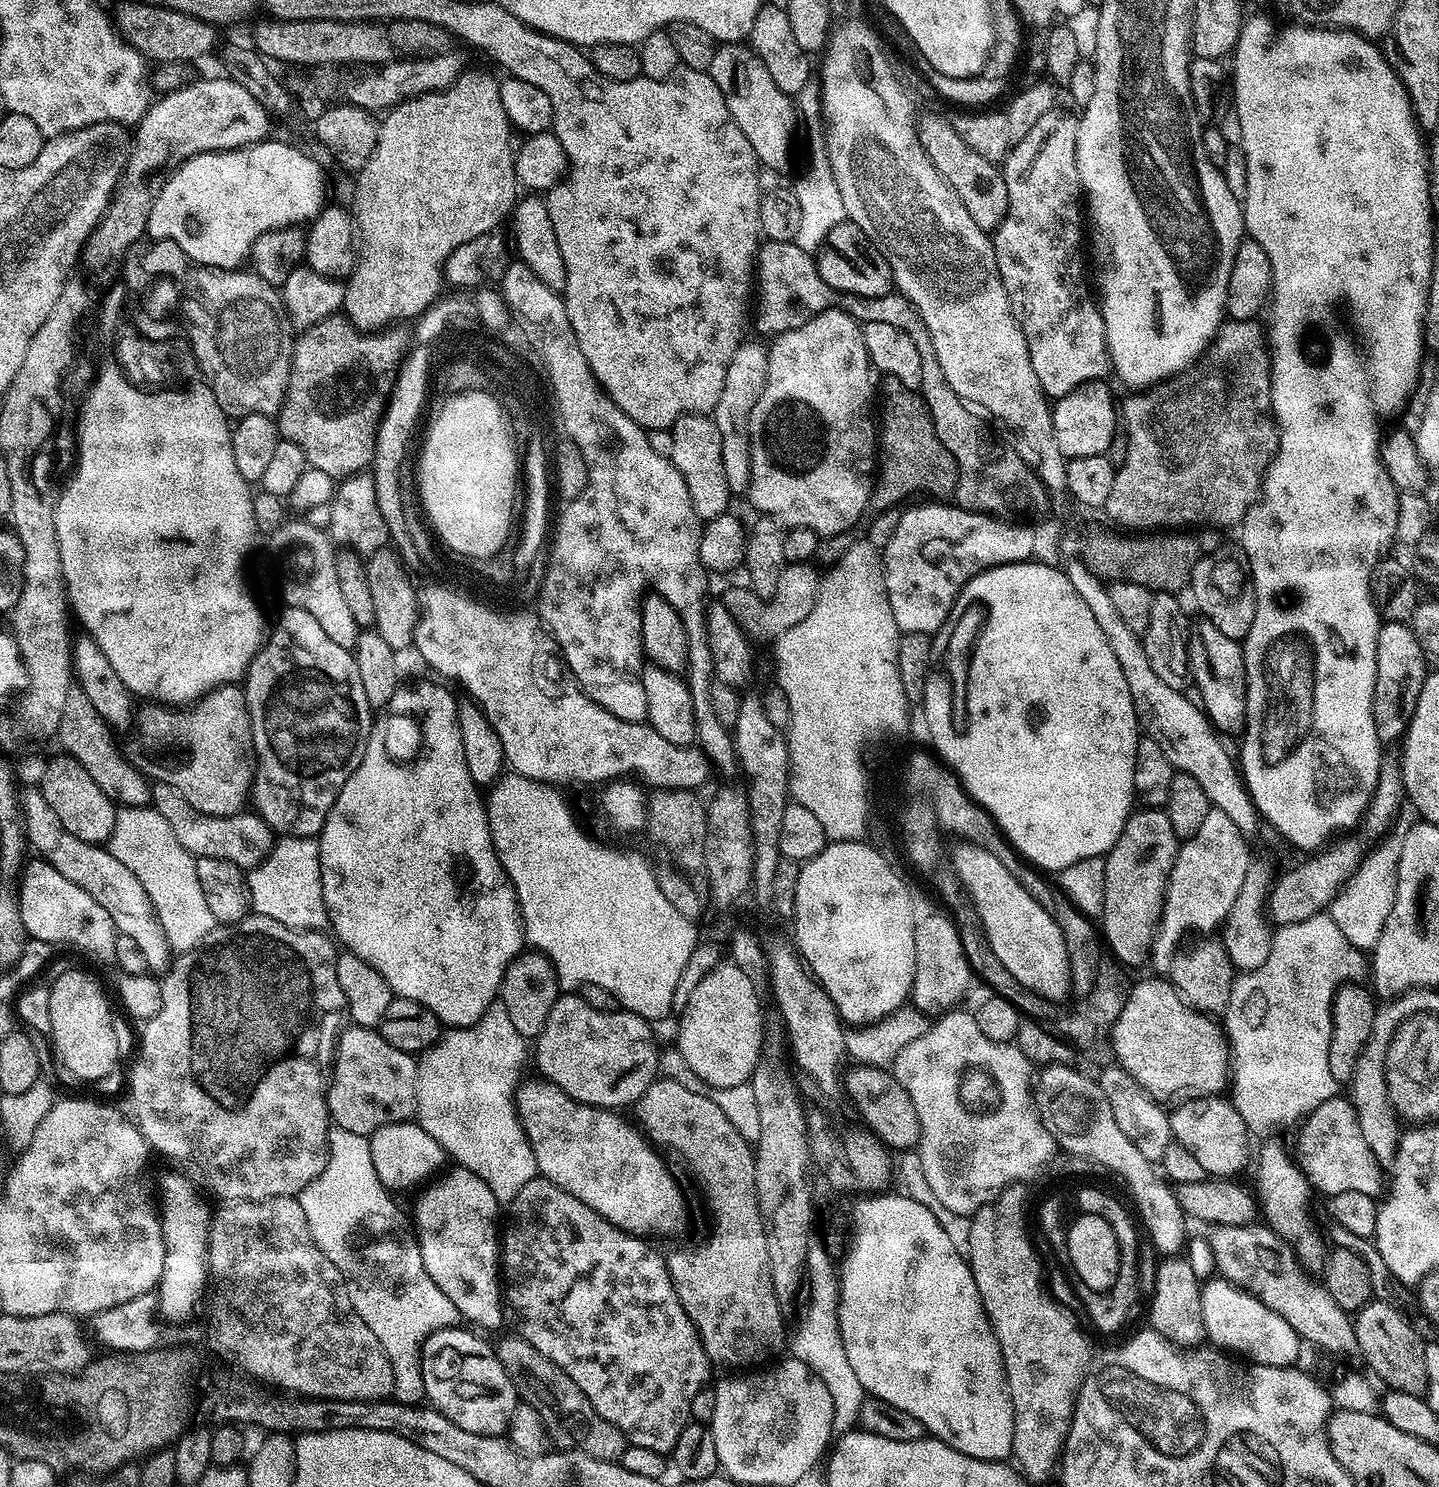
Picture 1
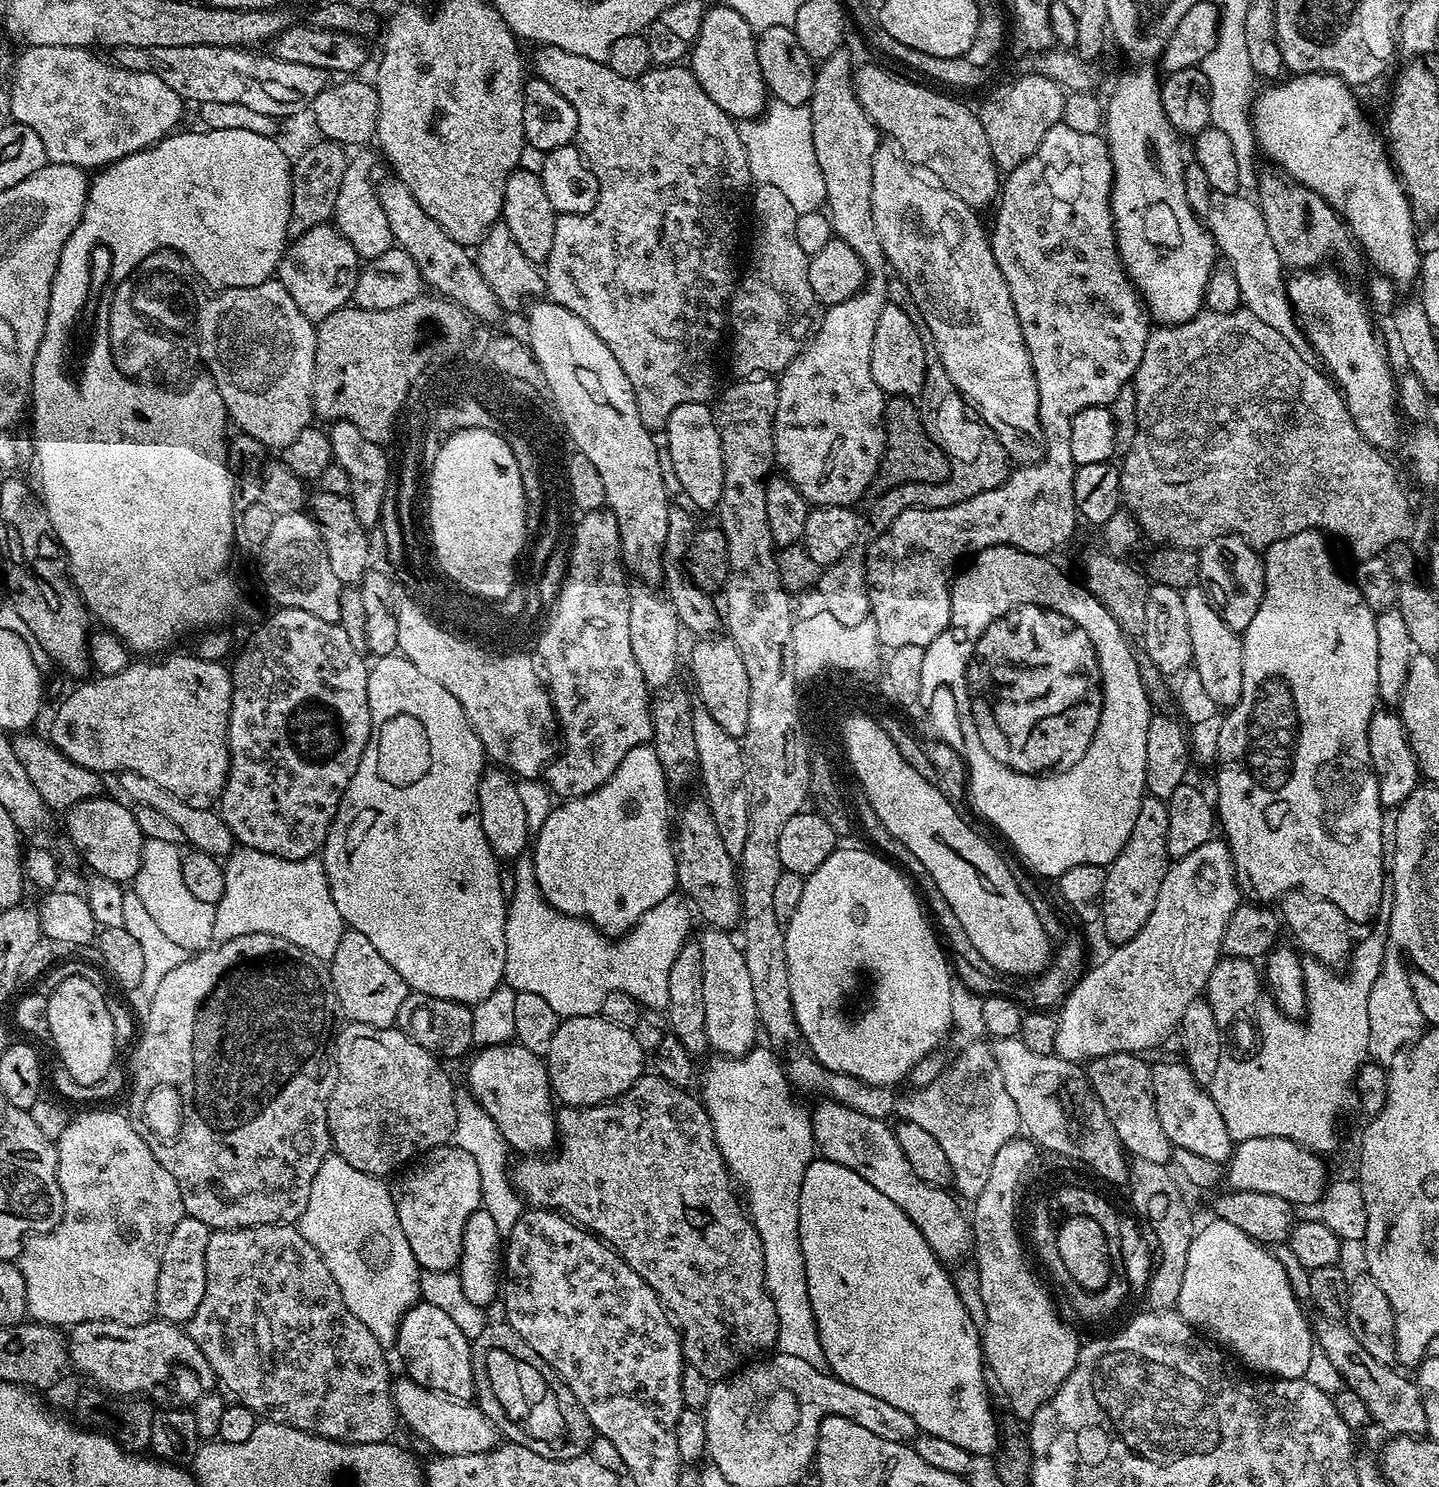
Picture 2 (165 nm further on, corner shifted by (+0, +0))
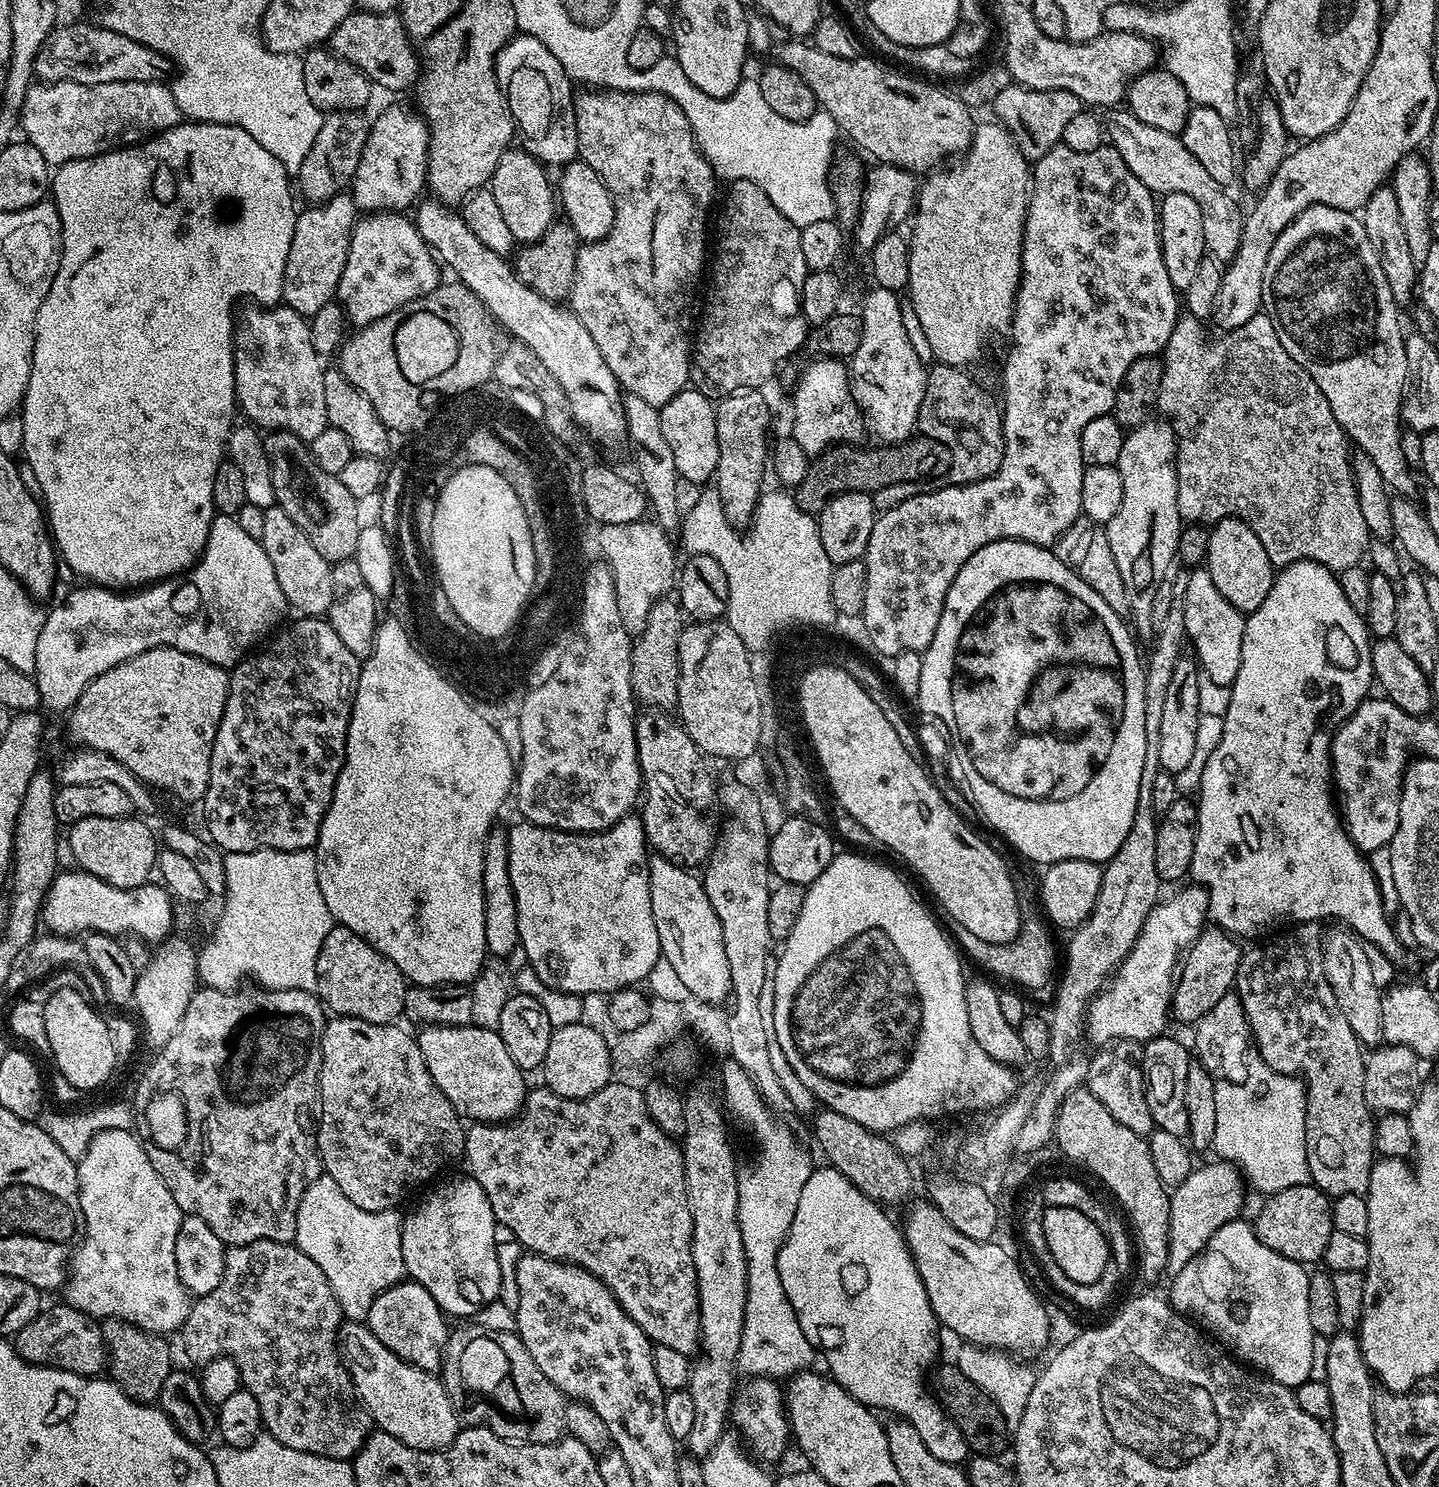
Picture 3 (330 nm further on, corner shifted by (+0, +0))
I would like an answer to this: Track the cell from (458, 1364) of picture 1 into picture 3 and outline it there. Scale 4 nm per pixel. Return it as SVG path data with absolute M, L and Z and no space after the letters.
M401 1282L387 1288L372 1303L366 1327L375 1334L394 1354L398 1354L408 1364L433 1374L441 1371L444 1363L444 1347L450 1333L445 1313L440 1303L426 1289L415 1282Z

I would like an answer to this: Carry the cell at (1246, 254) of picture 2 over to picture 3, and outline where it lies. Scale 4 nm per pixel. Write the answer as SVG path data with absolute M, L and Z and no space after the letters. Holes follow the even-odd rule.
M1125 109L1111 111L1106 118L1106 134L1116 152L1126 162L1131 173L1149 193L1163 196L1176 192L1190 194L1202 215L1205 249L1217 261L1232 260L1240 245L1243 217L1238 214L1233 200L1225 193L1225 185L1215 182L1198 160L1186 150L1183 139L1173 132L1158 130L1142 122ZM1157 192L1157 193L1156 193Z

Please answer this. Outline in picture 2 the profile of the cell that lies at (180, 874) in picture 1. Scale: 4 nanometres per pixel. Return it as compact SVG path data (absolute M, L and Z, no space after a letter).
M145 840L142 862L138 866L134 889L159 929L175 945L184 948L188 954L195 954L213 947L212 935L214 934L216 906L198 902L198 898L194 898L190 890L186 890L186 882L182 879L181 855L181 849L175 844Z

